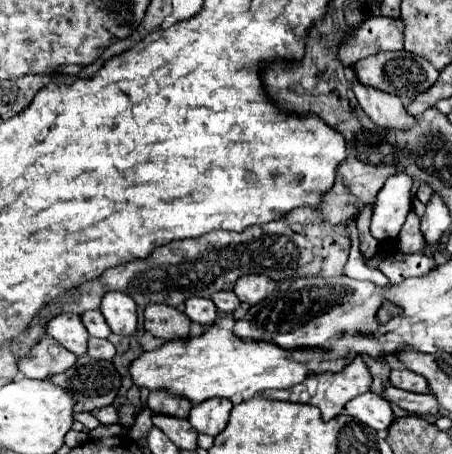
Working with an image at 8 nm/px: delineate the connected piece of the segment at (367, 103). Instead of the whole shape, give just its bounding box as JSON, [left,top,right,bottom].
[353,77,417,127]

